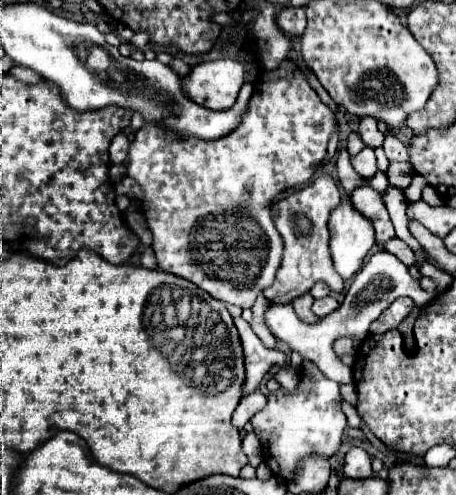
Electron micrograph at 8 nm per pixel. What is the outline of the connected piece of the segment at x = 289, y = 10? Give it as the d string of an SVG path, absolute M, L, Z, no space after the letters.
M285 7L281 13L277 13L275 21L277 21L279 29L283 29L285 35L299 37L307 25L305 9L303 7Z

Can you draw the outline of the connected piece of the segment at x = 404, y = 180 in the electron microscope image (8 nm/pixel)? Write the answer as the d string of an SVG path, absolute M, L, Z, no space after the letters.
M392 162L387 176L390 185L405 190L411 183L414 169L410 162Z

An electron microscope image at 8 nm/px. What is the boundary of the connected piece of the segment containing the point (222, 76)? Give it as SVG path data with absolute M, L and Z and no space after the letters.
M217 59L193 65L187 77L183 77L187 99L213 111L231 109L245 81L245 67L247 65L237 59Z

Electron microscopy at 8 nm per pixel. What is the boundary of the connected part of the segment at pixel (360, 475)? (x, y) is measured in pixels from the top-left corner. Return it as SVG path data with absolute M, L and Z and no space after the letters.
M351 447L345 455L345 477L351 479L365 479L373 475L371 471L371 457L363 447Z

